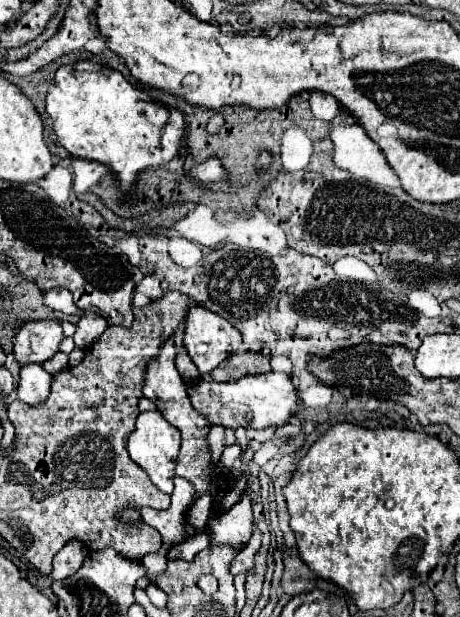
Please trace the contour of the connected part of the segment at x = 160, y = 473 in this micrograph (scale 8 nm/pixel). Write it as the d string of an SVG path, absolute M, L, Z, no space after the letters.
M142 412L136 420L136 428L134 432L128 436L128 454L130 458L150 476L152 484L158 486L162 492L172 494L174 484L174 464L178 458L178 450L180 450L180 430L174 428L170 422L164 420L164 416L160 412Z

